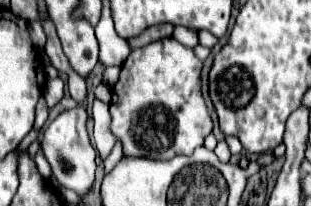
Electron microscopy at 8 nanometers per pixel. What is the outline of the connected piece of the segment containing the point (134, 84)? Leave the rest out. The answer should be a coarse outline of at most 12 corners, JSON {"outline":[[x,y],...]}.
{"outline":[[137,48],[111,88],[123,156],[189,156],[213,124],[201,60]]}

